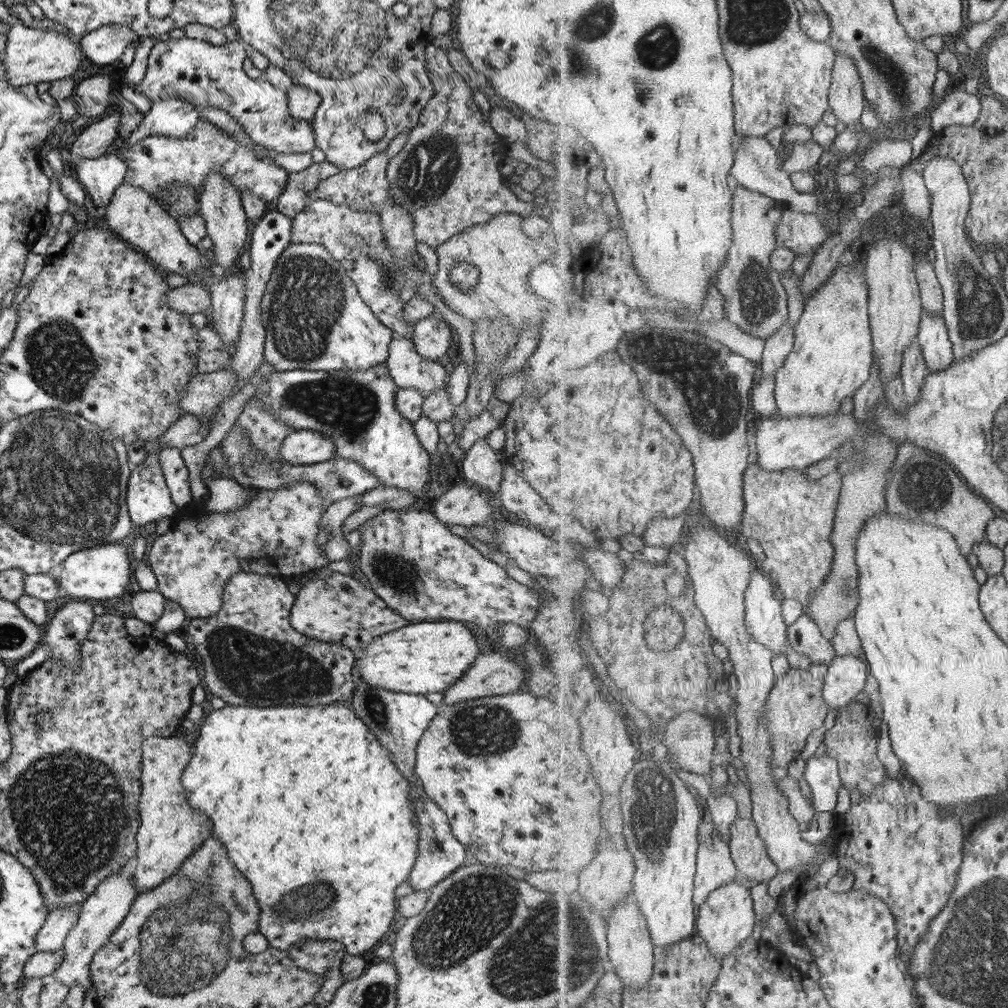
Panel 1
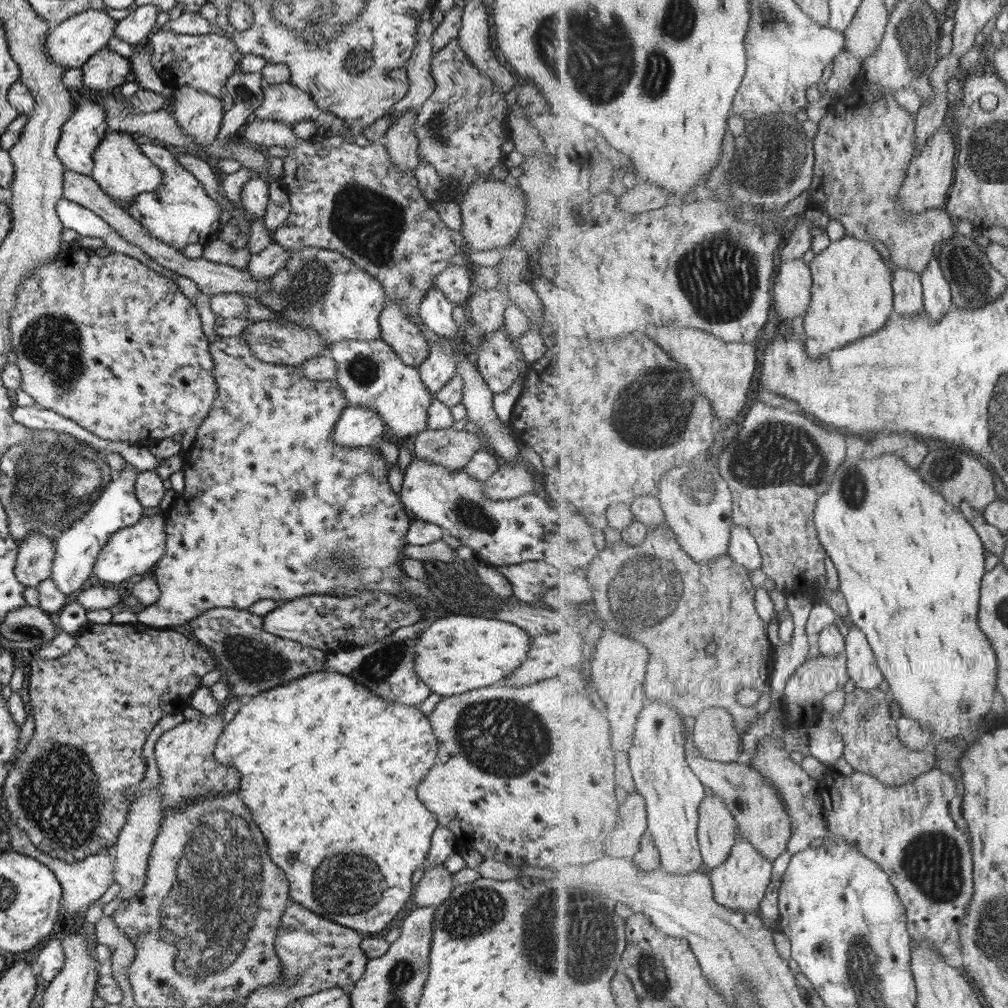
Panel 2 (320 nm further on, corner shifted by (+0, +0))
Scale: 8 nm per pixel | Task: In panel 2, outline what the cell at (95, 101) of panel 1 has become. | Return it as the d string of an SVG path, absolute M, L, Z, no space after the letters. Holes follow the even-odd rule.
M105 46L82 64L82 86L88 92L105 94L125 82L130 67L126 58Z

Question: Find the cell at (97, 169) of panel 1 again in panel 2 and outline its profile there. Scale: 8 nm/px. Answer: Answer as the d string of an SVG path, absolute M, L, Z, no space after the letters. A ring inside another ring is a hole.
M90 102L75 104L72 115L61 125L54 150L64 169L90 176L93 149L108 130L102 106Z

